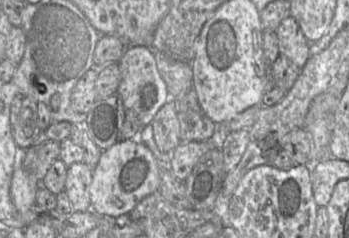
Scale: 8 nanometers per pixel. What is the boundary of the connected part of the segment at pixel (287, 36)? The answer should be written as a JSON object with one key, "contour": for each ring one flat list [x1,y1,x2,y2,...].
{"contour":[[291,16,286,17,275,30,275,34,280,54,286,56,301,70,310,57,310,42,303,35,297,22]]}

